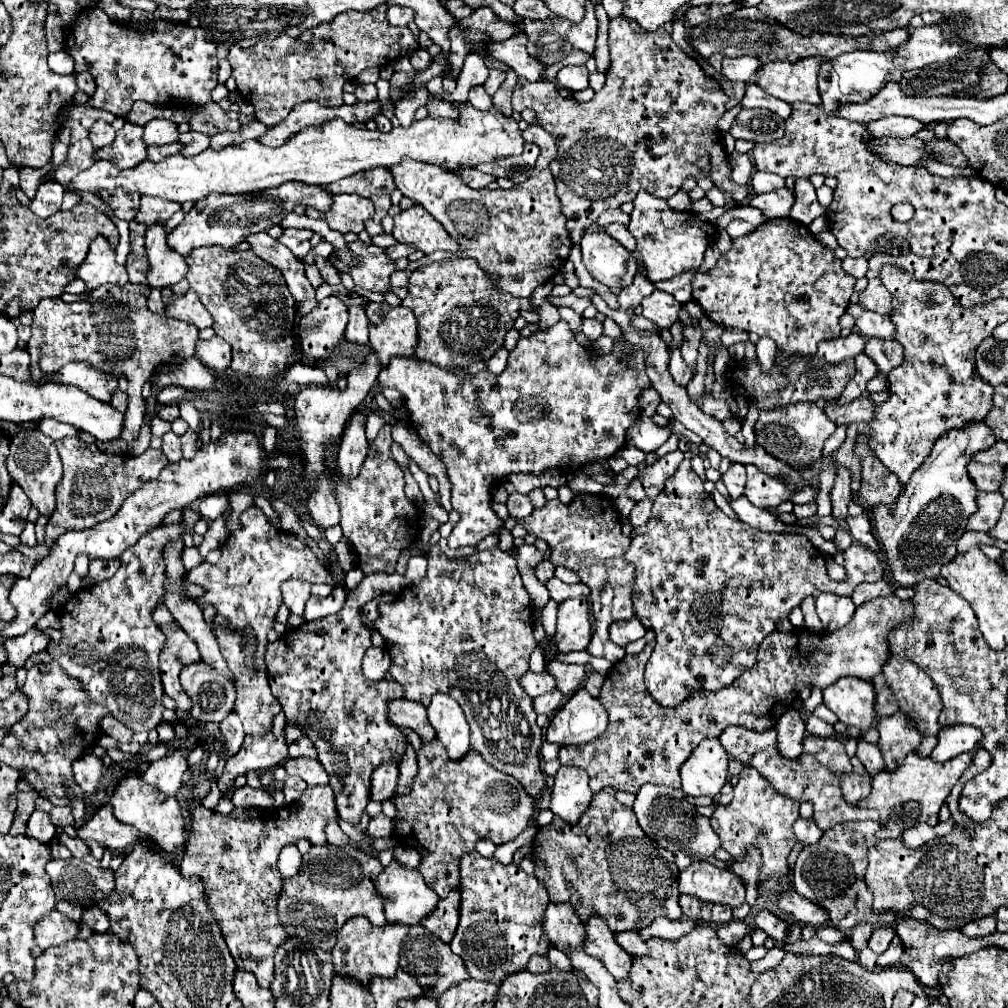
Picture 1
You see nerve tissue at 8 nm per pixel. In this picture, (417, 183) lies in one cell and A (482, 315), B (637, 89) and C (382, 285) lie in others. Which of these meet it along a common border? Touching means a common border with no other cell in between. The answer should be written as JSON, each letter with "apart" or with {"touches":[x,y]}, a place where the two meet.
{"A":{"touches":[477,264]},"B":{"touches":[553,159]},"C":{"touches":[390,280]}}

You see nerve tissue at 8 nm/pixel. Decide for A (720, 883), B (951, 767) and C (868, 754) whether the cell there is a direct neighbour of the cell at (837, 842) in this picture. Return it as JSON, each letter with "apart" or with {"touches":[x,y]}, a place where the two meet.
{"A":"apart","B":{"touches":[880,830]},"C":"apart"}

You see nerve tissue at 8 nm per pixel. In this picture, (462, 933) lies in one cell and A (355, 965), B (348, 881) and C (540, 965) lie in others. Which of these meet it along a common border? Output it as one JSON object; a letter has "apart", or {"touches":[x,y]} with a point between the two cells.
{"A":"apart","B":"apart","C":{"touches":[533,955]}}

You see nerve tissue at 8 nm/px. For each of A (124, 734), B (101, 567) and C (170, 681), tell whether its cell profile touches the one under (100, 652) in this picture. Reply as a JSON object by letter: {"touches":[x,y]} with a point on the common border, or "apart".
{"A":{"touches":[121,722]},"B":{"touches":[109,577]},"C":{"touches":[159,655]}}

